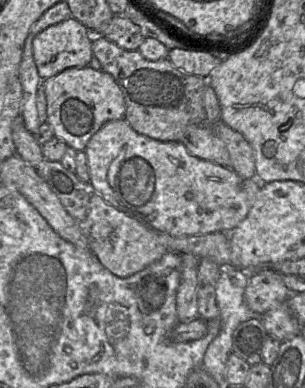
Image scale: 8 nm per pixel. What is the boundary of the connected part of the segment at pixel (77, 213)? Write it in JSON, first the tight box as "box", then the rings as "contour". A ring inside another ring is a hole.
{"box":[35,158,168,278],"contour":[[[44,158],[35,168],[75,220],[88,240],[90,250],[114,275],[121,278],[132,276],[161,259],[168,251],[158,241],[158,231],[108,204],[90,182],[82,181],[76,172],[67,170],[61,161]]]}

